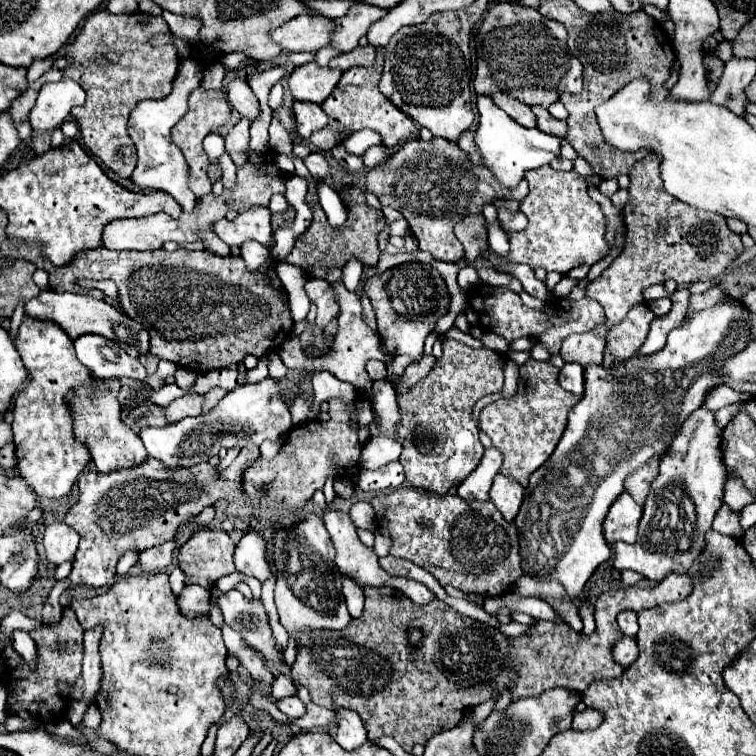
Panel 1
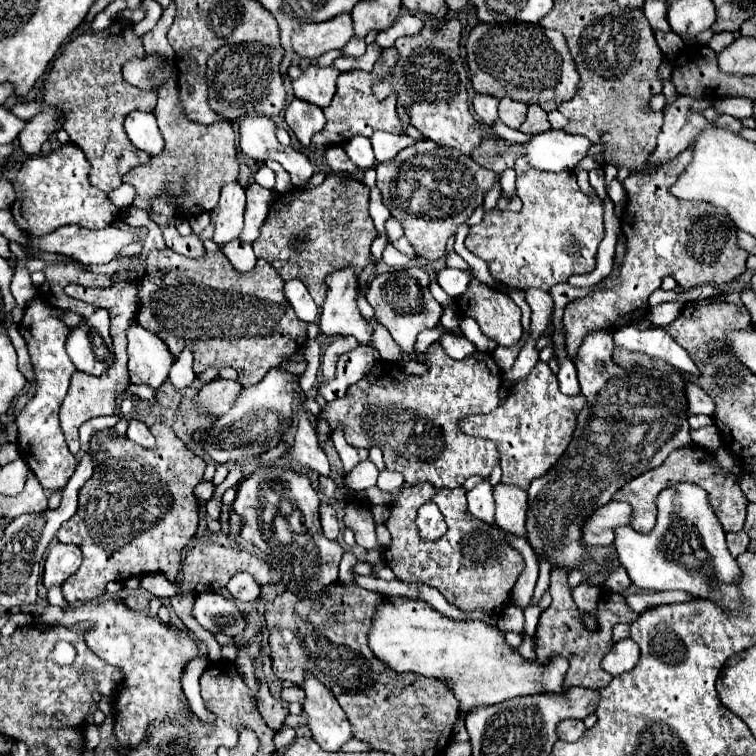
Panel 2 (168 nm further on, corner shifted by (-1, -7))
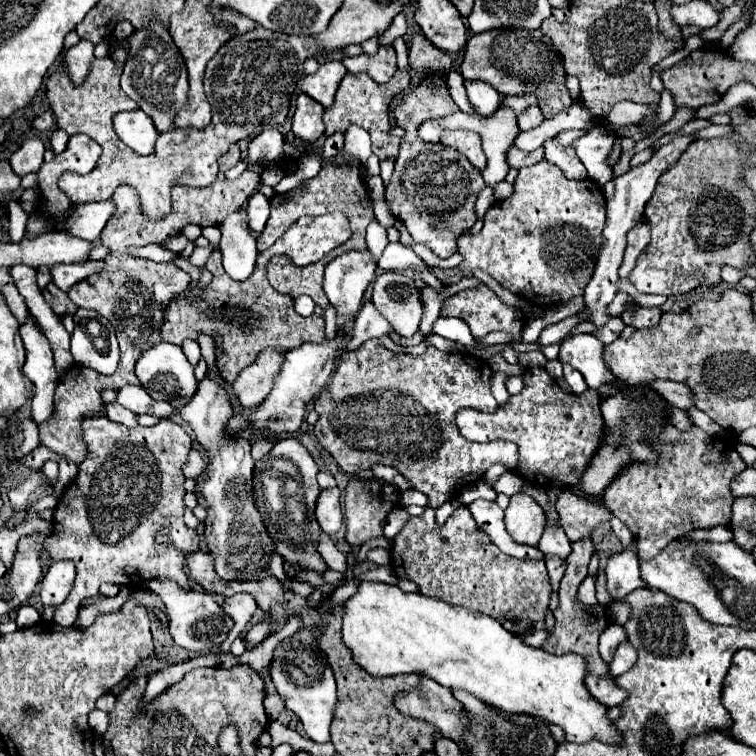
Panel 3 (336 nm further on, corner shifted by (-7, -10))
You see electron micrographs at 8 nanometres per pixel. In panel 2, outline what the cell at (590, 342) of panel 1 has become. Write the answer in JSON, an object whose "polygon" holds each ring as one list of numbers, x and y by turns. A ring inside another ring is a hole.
{"polygon":[[683,150,671,162,649,174,631,174,623,188,627,192,627,208,621,218,625,236,625,260,621,268,621,286,609,292,591,292,581,300,565,306,563,328,567,332,567,354,575,358,583,336,595,330,617,330,625,324,641,320,647,312,647,298,653,294,665,276,673,276,677,286,689,290,697,284,725,284,745,272,747,252,737,246,737,228,723,208,713,204,689,204,677,200,669,188,677,182,685,166,691,162,693,150]]}

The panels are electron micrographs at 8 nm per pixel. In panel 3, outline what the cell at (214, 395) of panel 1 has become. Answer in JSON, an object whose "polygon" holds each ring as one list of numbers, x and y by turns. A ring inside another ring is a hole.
{"polygon":[[193,449,193,451,189,453,187,465,183,467,183,473,185,473,185,477,189,477,189,479,197,479,197,477,201,477,201,473,205,471,207,465,209,465,207,455,201,453,201,451,195,451,195,449]]}

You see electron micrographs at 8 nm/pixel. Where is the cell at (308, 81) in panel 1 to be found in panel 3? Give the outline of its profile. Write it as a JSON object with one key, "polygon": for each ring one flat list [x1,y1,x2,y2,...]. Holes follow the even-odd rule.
{"polygon":[[327,61,317,69,317,73,301,79,301,91,323,107,331,107,339,81,345,77,345,73,347,69,341,61]]}

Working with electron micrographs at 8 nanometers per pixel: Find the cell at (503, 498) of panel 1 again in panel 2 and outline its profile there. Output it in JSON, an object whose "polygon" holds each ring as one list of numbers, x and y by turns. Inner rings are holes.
{"polygon":[[499,484,493,492,495,496,495,522,499,528,515,534,515,536,525,536,525,518,527,518,527,492,509,486,509,484]]}

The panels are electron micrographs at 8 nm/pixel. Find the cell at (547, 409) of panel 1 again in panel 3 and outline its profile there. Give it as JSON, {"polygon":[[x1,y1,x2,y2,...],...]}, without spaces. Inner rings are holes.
{"polygon":[[543,367,525,369,523,381,523,391,513,395,495,413,481,413,475,409,459,411,457,427,469,441,485,443,505,439,517,443,517,473,529,483,543,489,575,485,601,443,603,419,599,411,599,393,591,389,583,395,565,393]]}

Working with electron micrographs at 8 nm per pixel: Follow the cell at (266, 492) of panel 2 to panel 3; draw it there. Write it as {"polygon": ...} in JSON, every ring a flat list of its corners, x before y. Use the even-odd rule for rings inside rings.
{"polygon":[[297,439,279,441,253,469,253,495,269,537,275,541,277,553,295,567,325,573,329,567,317,551,321,527,315,519,315,503,321,493,317,485,317,465,309,451]]}

